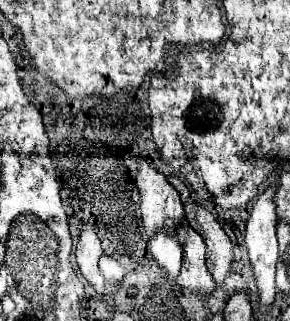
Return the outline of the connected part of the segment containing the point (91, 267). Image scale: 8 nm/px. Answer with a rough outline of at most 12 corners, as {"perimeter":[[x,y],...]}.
{"perimeter":[[83,224],[75,248],[79,272],[103,294],[97,266],[103,248],[95,228]]}

